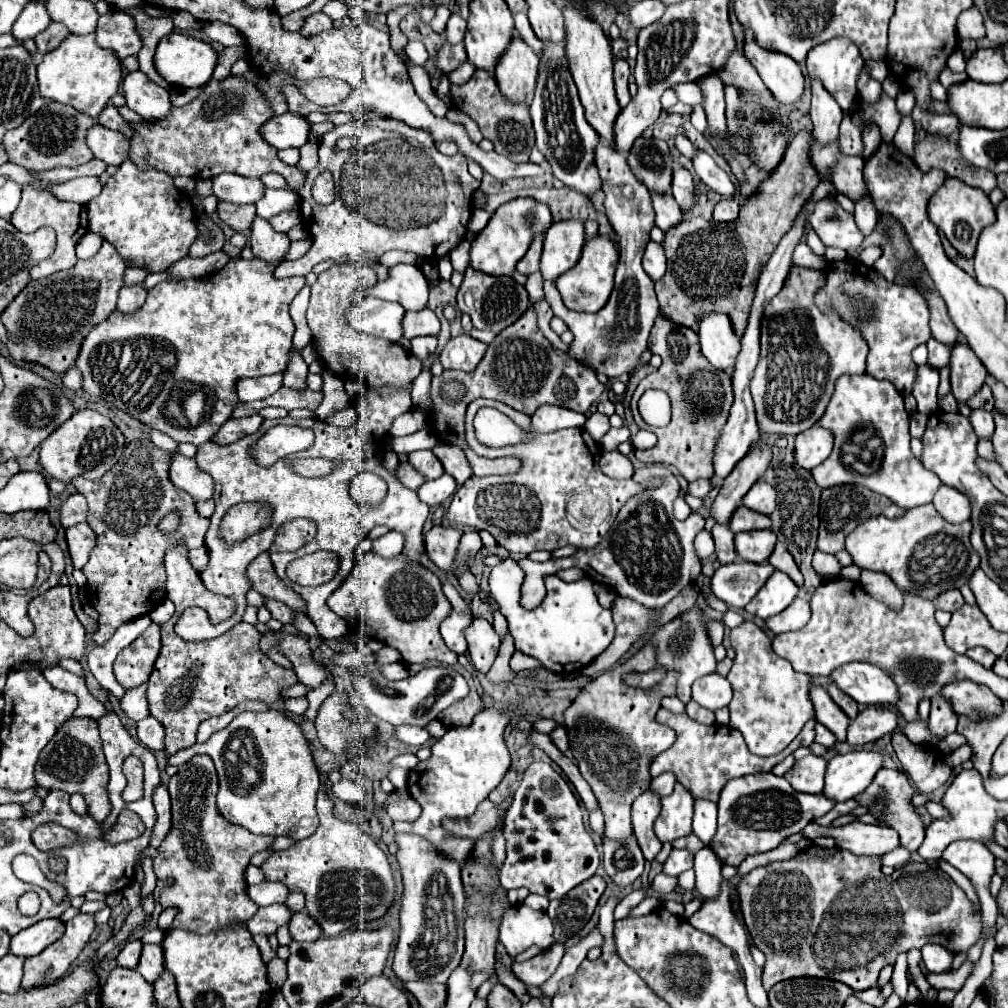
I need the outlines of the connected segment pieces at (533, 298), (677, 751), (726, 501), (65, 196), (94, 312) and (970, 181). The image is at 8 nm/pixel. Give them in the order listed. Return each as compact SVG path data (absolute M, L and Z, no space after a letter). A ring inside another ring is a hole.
M531 273L531 275L527 277L525 289L527 289L527 293L529 293L529 301L531 301L531 303L541 301L541 299L545 297L545 293L543 293L543 277L541 277L541 273Z
M659 709L657 721L671 727L677 733L677 741L651 761L651 777L671 771L671 773L675 773L677 781L681 781L695 797L703 797L703 799L711 799L711 801L719 801L719 793L729 779L743 777L749 773L771 771L777 763L781 763L797 747L811 745L813 737L815 737L815 723L817 723L815 717L811 721L807 721L805 729L797 735L797 739L783 753L773 755L773 757L757 757L757 755L749 753L741 733L733 727L725 727L725 725L717 725L717 723L701 725L701 723L689 719L687 715L673 715L667 709Z
M765 445L765 449L751 449L725 477L725 483L717 495L717 499L711 505L709 517L715 519L719 525L729 525L733 513L741 505L741 499L751 489L753 483L759 481L759 477L765 473L767 465L771 461L771 447Z
M85 177L67 181L65 185L53 185L51 193L55 193L55 197L59 197L61 201L75 201L79 205L87 205L101 193L101 189L103 187L97 177Z
M103 239L101 249L91 259L77 261L71 269L53 273L45 279L29 281L27 287L7 305L7 309L1 311L1 321L7 329L7 349L9 349L11 357L15 361L41 363L57 373L67 371L77 361L81 343L87 337L87 333L113 313L115 303L117 303L117 291L121 289L121 279L123 279L125 269L127 269L127 265L125 265L125 261L121 261L121 255L115 251L115 247L109 241ZM13 335L21 335L21 343L15 343L11 339Z
M927 135L923 141L915 145L915 163L927 173L931 169L941 169L947 177L959 179L965 185L973 185L989 195L997 183L995 175L987 173L987 169L973 169L962 156L955 141L940 135Z

